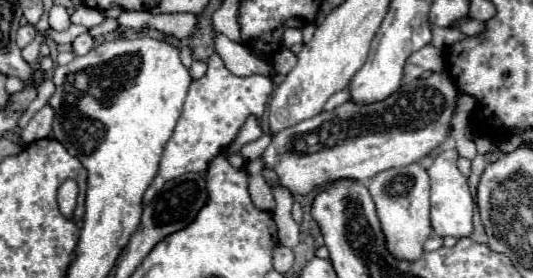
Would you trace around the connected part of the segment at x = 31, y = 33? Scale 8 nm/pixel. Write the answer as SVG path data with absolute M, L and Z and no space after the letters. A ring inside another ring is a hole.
M28 24L28 26L22 26L22 28L18 30L16 42L18 42L20 48L24 48L24 46L28 46L28 44L34 40L34 36L36 36L36 30L34 30L32 24Z

